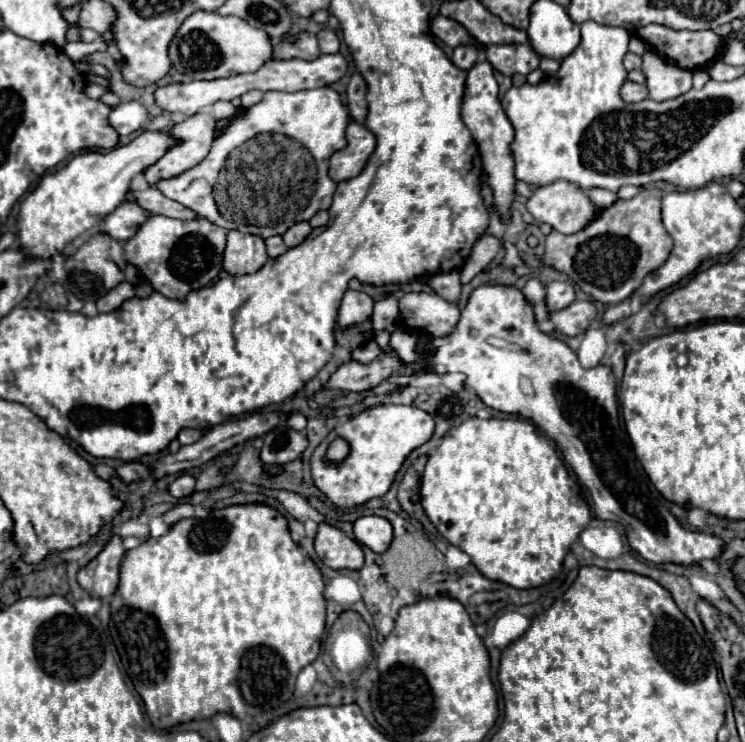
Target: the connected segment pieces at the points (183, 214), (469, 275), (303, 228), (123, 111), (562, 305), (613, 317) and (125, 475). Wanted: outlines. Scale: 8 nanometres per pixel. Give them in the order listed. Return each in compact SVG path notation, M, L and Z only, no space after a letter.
M150 187L146 191L130 189L126 201L138 201L138 205L150 215L164 215L164 217L174 217L174 219L194 219L196 217L194 211L186 209L184 205L178 205L176 201L170 201L156 187Z
M490 235L482 237L478 241L478 245L474 245L470 259L466 261L464 269L460 271L460 283L462 285L470 283L496 257L498 249L500 249L500 241L496 237L490 237Z
M304 221L304 223L298 223L298 225L292 225L284 235L282 235L282 239L284 239L284 245L286 247L296 247L296 245L300 245L308 235L310 235L310 231L312 231L312 227Z
M138 101L120 103L110 113L110 123L114 125L114 129L118 129L120 135L130 135L130 133L142 129L148 121L150 121L150 113Z
M554 281L546 287L548 311L562 311L576 301L576 289L568 281Z
M630 299L608 307L603 315L602 321L605 324L612 324L620 321L620 319L624 319L624 317L628 317L628 315L630 315Z
M130 461L130 463L122 463L116 469L116 477L122 479L124 483L132 483L138 479L146 479L150 475L150 469L146 465L142 465L140 461Z

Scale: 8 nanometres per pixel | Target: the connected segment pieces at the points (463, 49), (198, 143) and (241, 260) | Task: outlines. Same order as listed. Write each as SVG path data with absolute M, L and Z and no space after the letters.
M460 45L454 49L452 63L464 71L468 71L480 59L480 49L476 45Z
M196 113L182 123L176 123L168 133L172 139L176 139L176 145L166 149L166 153L144 171L150 185L154 185L158 179L176 177L182 171L198 165L212 147L216 119L210 113Z
M228 231L228 245L224 251L224 271L230 275L256 273L268 261L264 239L240 231Z

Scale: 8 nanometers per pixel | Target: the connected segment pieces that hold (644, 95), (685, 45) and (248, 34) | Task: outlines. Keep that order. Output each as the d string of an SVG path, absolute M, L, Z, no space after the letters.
M626 81L622 85L620 95L628 103L638 103L638 101L648 99L648 89L646 89L646 85L640 85L640 83L634 83L634 81Z
M646 25L636 35L654 47L656 53L684 69L706 69L722 51L722 37L716 31L672 31L662 25Z
M216 11L192 13L170 43L170 59L176 71L190 79L222 79L240 73L254 73L272 59L272 39L266 31L252 27L240 17L222 17Z

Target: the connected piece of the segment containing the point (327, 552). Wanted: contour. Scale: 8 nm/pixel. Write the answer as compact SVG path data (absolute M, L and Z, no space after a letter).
M328 523L318 525L314 547L316 555L332 569L360 569L364 565L360 543Z

